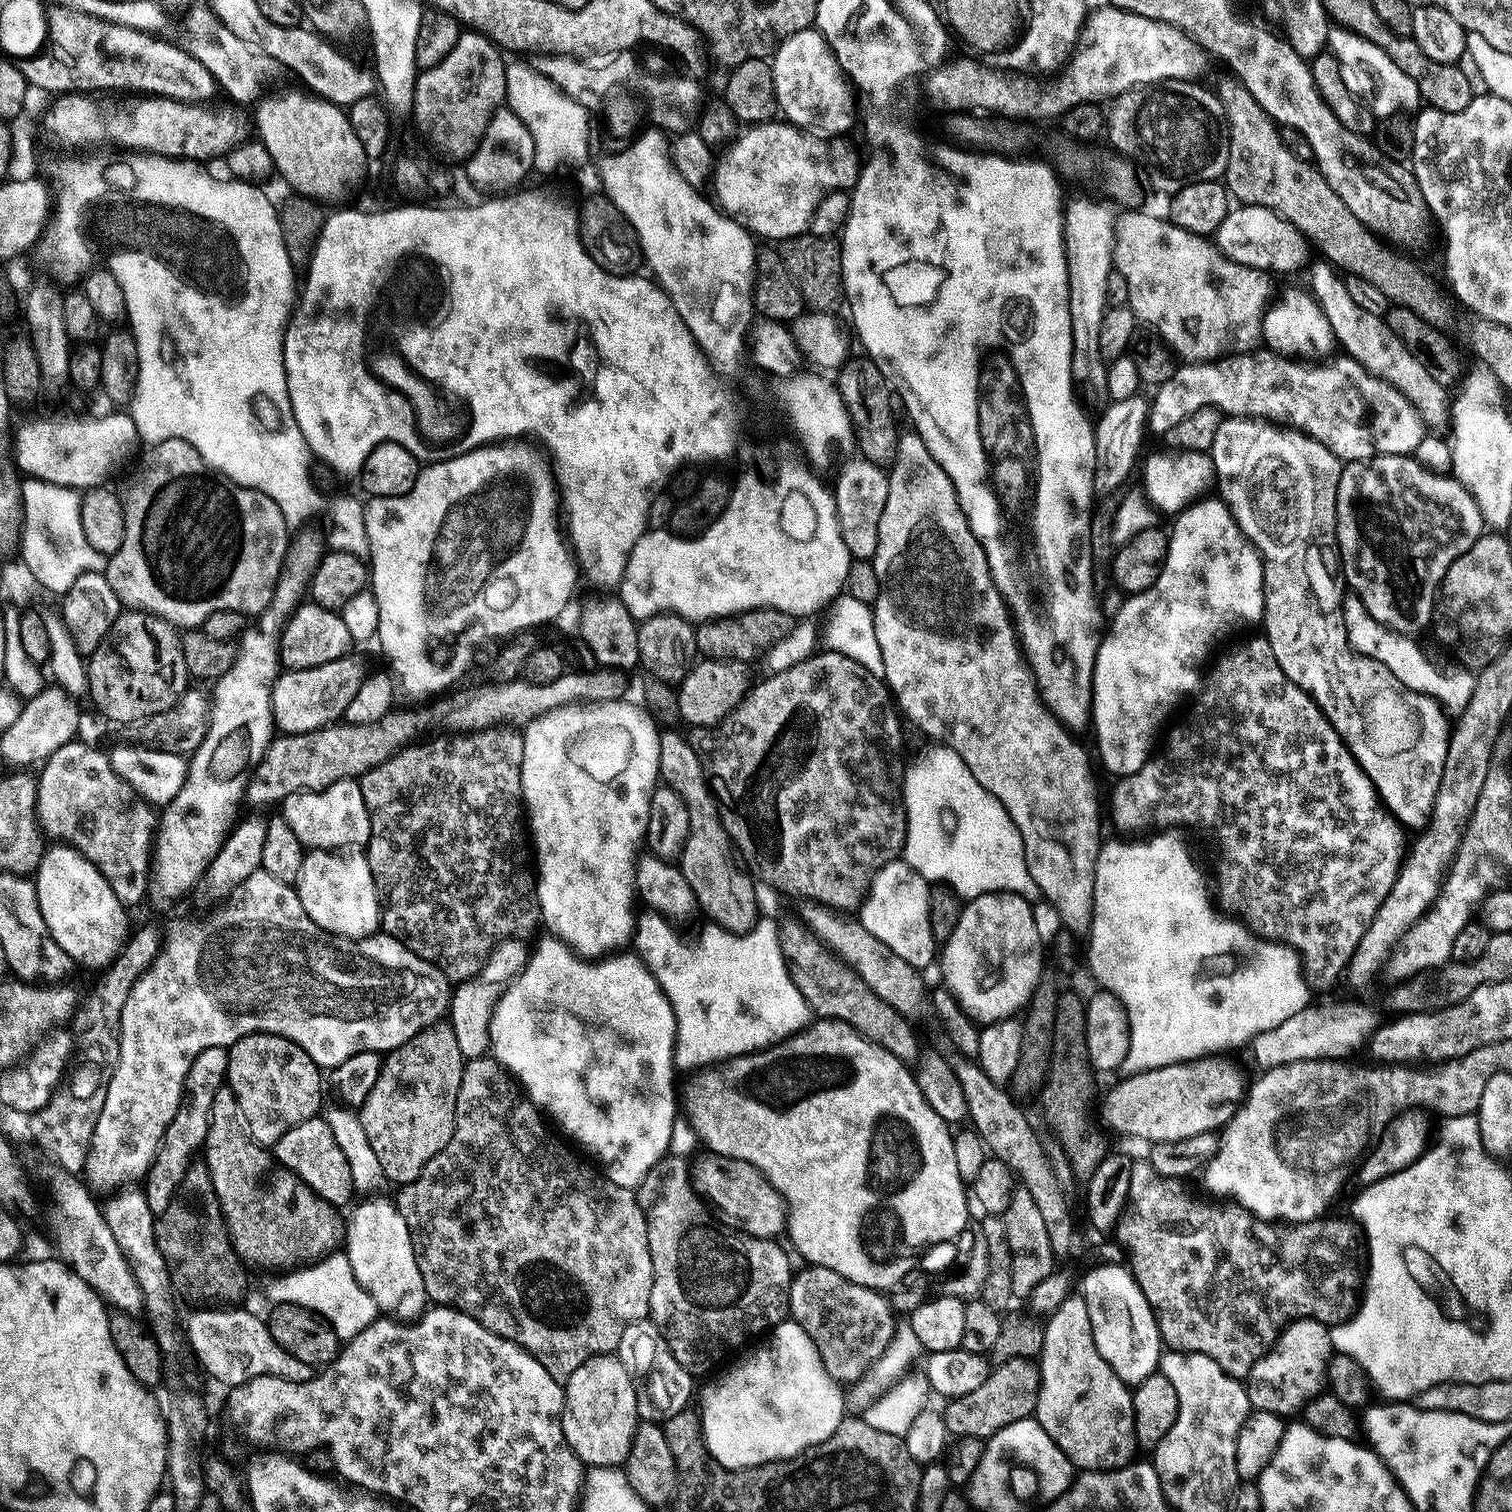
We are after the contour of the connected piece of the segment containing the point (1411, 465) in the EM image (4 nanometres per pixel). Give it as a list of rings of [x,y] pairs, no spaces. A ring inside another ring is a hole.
[[[1377,454],[1367,457],[1363,460],[1353,460],[1345,463],[1340,470],[1340,481],[1336,487],[1336,542],[1335,547],[1338,549],[1338,560],[1342,565],[1344,563],[1344,576],[1348,579],[1351,591],[1360,599],[1362,606],[1366,606],[1366,610],[1374,617],[1378,623],[1384,625],[1385,628],[1397,634],[1416,634],[1419,628],[1427,629],[1432,622],[1433,609],[1431,607],[1424,608],[1424,600],[1420,597],[1420,587],[1423,586],[1424,580],[1428,580],[1428,584],[1432,590],[1439,589],[1440,582],[1443,580],[1446,570],[1454,563],[1459,556],[1466,554],[1466,550],[1470,550],[1470,546],[1474,546],[1474,542],[1479,540],[1484,528],[1481,520],[1481,514],[1478,510],[1474,498],[1464,488],[1463,483],[1458,479],[1451,480],[1448,474],[1432,474],[1424,468],[1422,464],[1411,455],[1406,456],[1385,456]],[[1428,480],[1428,505],[1420,508],[1420,500],[1416,497],[1416,492],[1412,489],[1412,484],[1424,484]]]

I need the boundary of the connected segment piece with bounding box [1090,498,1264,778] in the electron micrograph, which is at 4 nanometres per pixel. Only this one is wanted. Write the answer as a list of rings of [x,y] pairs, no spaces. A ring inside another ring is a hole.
[[[1204,498],[1199,502],[1189,504],[1175,517],[1175,520],[1177,519],[1176,525],[1170,528],[1168,557],[1160,565],[1160,572],[1156,576],[1156,581],[1146,591],[1129,595],[1125,599],[1128,601],[1117,610],[1116,617],[1112,620],[1112,629],[1109,632],[1107,629],[1106,635],[1101,639],[1100,649],[1096,652],[1096,665],[1092,679],[1092,719],[1090,724],[1093,729],[1096,727],[1096,748],[1100,751],[1100,760],[1104,763],[1106,771],[1113,772],[1113,777],[1123,778],[1134,774],[1148,761],[1149,755],[1153,751],[1152,739],[1155,738],[1160,723],[1167,718],[1168,711],[1175,706],[1176,696],[1186,695],[1192,687],[1195,689],[1201,683],[1201,673],[1196,673],[1196,659],[1206,655],[1223,636],[1228,636],[1235,628],[1242,627],[1244,620],[1259,621],[1264,615],[1264,566],[1260,553],[1241,535],[1240,528],[1232,517],[1232,512],[1228,509],[1227,504],[1219,498],[1208,499]]]

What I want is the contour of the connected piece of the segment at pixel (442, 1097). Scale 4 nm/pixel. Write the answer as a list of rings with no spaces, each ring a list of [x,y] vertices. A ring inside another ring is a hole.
[[[435,1022],[429,1025],[406,1043],[398,1046],[394,1051],[387,1053],[383,1057],[380,1073],[377,1074],[376,1081],[366,1098],[366,1102],[358,1109],[358,1115],[362,1122],[362,1130],[366,1130],[366,1138],[370,1142],[370,1150],[374,1150],[374,1154],[378,1154],[378,1163],[382,1165],[385,1181],[392,1183],[393,1180],[393,1185],[396,1186],[414,1182],[414,1178],[418,1178],[418,1174],[426,1166],[426,1162],[430,1162],[430,1158],[434,1158],[434,1154],[441,1152],[446,1146],[446,1142],[450,1142],[450,1134],[454,1134],[454,1122],[456,1121],[458,1086],[462,1086],[462,1074],[464,1073],[465,1063],[466,1059],[458,1048],[458,1038],[454,1038],[454,1030],[451,1023],[448,1022]]]

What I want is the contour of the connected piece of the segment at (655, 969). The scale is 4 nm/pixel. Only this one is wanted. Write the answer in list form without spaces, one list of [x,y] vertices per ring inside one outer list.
[[[641,911],[634,929],[635,955],[640,957],[650,975],[656,979],[676,1019],[675,1063],[699,1065],[701,1062],[727,1062],[734,1056],[743,1056],[745,1052],[771,1048],[773,1044],[807,1029],[810,1009],[790,978],[776,940],[775,923],[767,918],[761,919],[756,928],[744,936],[730,934],[714,923],[709,923],[707,927],[693,948],[672,930],[673,925],[659,912]]]

